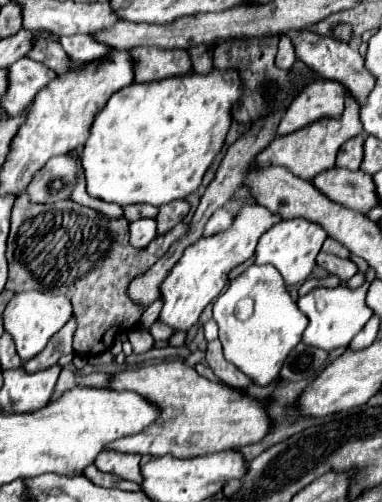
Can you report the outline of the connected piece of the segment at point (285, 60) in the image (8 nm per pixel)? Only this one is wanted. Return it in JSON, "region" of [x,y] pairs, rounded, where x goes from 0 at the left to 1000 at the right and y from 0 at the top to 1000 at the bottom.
{"region":[[[736,74],[730,78],[730,98],[725,98],[725,133],[730,137],[762,137],[767,125],[777,122],[772,118],[772,98],[767,98],[767,86],[757,82],[757,74]]]}

